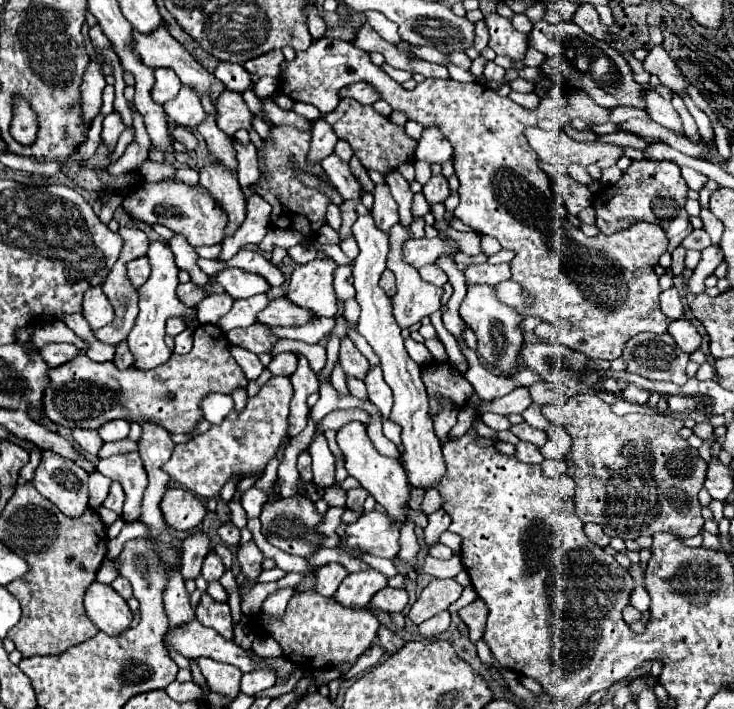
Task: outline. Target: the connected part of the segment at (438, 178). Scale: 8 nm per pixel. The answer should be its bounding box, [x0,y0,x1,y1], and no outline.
[422,175,450,205]

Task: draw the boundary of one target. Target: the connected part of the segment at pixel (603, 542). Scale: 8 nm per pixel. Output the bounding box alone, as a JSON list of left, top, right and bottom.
[584,523,610,547]

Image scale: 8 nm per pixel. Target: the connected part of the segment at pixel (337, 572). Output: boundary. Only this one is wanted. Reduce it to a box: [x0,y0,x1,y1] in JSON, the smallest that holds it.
[316,563,346,597]

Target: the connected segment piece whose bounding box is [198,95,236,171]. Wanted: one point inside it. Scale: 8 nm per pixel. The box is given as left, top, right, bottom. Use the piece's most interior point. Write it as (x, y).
(219, 143)

